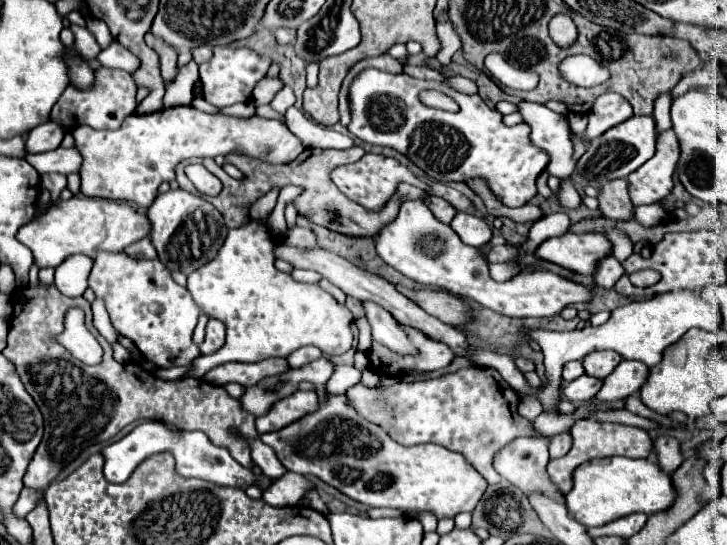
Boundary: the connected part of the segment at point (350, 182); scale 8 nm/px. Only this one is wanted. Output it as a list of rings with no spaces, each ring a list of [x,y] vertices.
[[[365,153],[357,163],[337,167],[337,169],[331,173],[331,179],[333,179],[333,183],[335,183],[351,201],[363,205],[363,207],[369,209],[369,211],[381,211],[383,205],[391,199],[391,195],[395,193],[395,189],[397,189],[401,183],[409,183],[409,185],[421,187],[421,189],[425,189],[425,191],[429,189],[429,185],[427,185],[425,181],[421,181],[417,175],[413,175],[413,173],[411,173],[405,165],[401,165],[397,159],[373,153]]]

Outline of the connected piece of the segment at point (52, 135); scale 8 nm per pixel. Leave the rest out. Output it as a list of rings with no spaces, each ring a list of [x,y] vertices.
[[[47,121],[35,129],[31,129],[25,137],[25,151],[27,153],[45,153],[59,147],[65,131],[59,125]]]

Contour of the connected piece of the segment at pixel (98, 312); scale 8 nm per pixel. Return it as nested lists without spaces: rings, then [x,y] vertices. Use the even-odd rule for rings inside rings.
[[[95,299],[95,301],[91,303],[91,309],[93,309],[93,325],[95,325],[95,329],[109,341],[109,345],[115,345],[117,331],[113,329],[113,325],[111,325],[111,321],[109,321],[105,303],[103,303],[101,299]]]

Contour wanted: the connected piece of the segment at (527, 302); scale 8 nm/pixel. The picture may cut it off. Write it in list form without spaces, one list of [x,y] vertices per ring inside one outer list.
[[[405,201],[395,223],[387,225],[377,235],[375,247],[377,255],[387,265],[415,283],[443,289],[507,317],[553,317],[569,305],[587,303],[593,299],[593,289],[589,285],[575,283],[551,271],[533,271],[529,275],[511,277],[505,283],[493,281],[489,277],[487,263],[479,257],[477,249],[461,243],[449,225],[435,221],[433,213],[427,209],[427,205],[423,205],[423,201]]]

